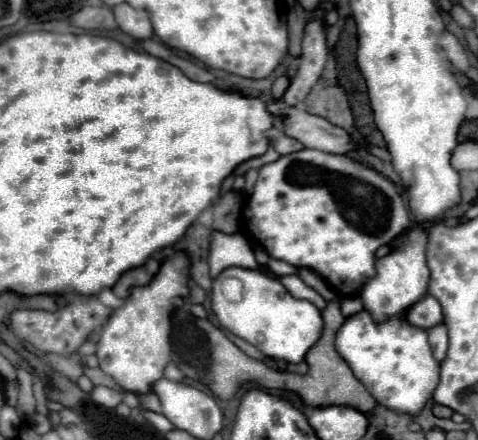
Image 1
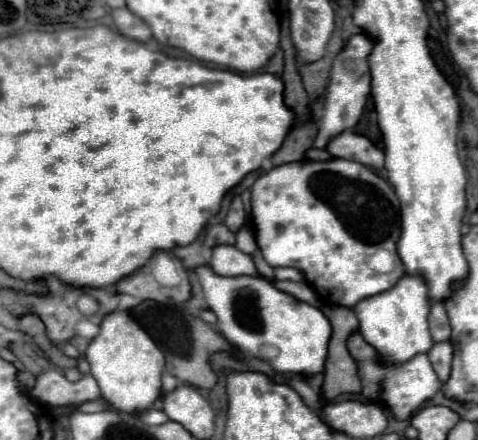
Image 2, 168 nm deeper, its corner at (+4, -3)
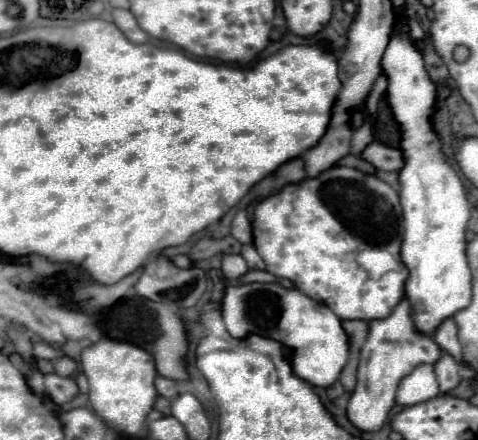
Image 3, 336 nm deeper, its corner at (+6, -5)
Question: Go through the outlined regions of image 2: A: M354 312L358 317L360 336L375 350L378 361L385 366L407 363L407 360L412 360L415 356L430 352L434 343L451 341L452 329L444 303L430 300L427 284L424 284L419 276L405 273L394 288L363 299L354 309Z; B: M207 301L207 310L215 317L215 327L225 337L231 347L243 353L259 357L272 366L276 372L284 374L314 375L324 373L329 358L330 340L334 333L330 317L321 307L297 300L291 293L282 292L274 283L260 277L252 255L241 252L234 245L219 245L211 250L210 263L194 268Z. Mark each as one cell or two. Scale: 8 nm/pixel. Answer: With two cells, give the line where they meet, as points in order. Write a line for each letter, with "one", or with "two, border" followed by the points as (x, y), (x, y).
A: two, border (432, 301), (427, 315), (427, 322), (434, 342)
B: two, border (209, 264), (220, 275), (257, 275)

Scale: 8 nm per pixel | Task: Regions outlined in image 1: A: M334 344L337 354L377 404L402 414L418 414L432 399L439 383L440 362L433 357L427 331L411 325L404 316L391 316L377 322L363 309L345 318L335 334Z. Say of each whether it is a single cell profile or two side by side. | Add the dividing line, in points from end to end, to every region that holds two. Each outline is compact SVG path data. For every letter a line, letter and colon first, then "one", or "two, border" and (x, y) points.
A: one

